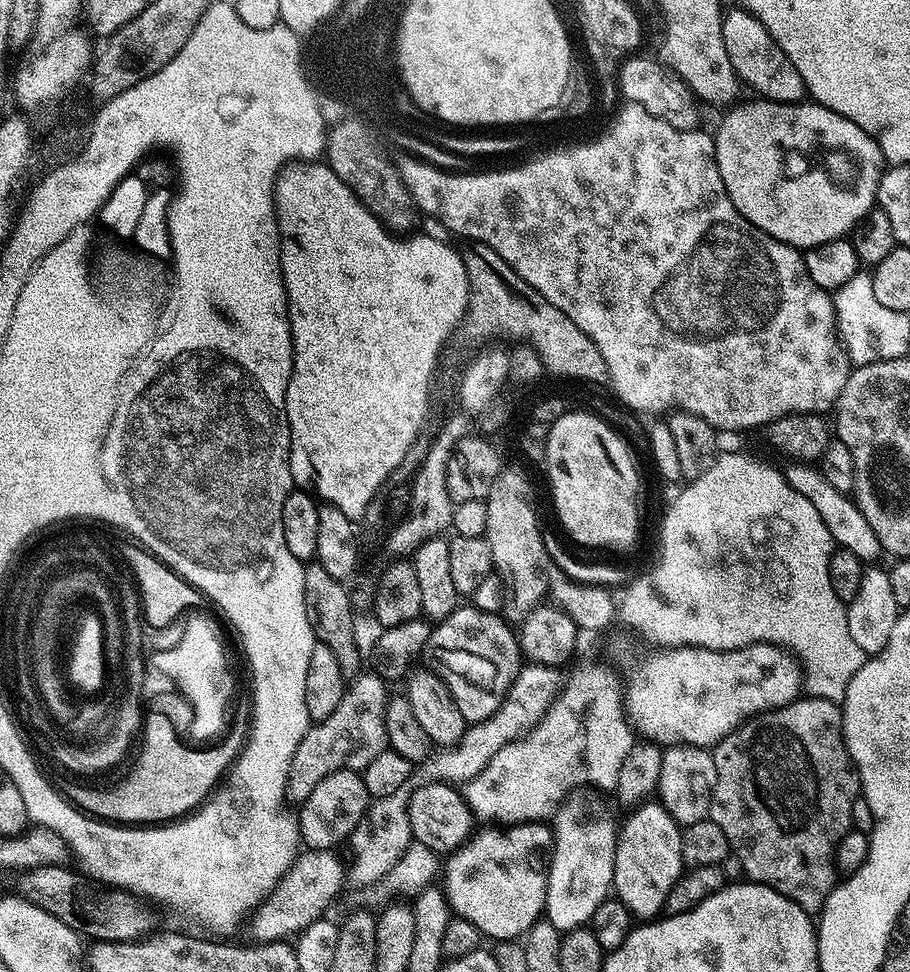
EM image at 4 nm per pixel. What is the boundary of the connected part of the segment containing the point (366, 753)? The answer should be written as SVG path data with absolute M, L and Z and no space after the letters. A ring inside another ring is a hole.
M364 670L351 677L342 694L342 702L338 702L334 714L330 714L330 718L325 720L315 721L302 742L298 742L298 750L294 750L294 758L290 758L290 770L286 778L284 799L288 804L303 804L306 798L310 798L310 790L314 790L314 786L318 786L322 778L343 768L360 772L388 748L384 715L390 692L389 689L384 689L384 677L372 672Z

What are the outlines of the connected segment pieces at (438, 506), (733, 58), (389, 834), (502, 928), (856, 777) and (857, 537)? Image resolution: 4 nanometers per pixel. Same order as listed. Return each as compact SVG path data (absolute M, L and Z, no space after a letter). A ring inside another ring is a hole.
M453 411L444 423L439 425L440 433L433 438L432 444L427 445L428 453L421 462L420 468L410 481L412 488L412 509L408 517L397 526L388 540L388 548L396 558L408 558L413 555L419 544L431 537L439 537L447 533L452 527L452 511L454 502L446 490L446 470L452 457L452 452L458 442L470 432L469 417L463 411Z
M736 6L723 13L722 43L726 45L726 55L730 57L730 66L734 66L736 76L741 85L753 88L757 97L773 100L779 104L799 104L805 99L806 89L802 82L802 74L794 70L794 62L782 54L782 46L774 42L774 38L743 6Z
M525 663L512 679L508 693L505 694L504 701L498 706L495 714L485 720L479 720L476 724L468 724L464 730L464 737L456 744L437 747L432 755L413 767L412 777L402 782L402 786L394 790L394 794L381 800L372 800L362 822L358 822L358 826L346 841L347 847L352 847L352 856L356 859L347 869L347 883L368 888L371 884L378 883L387 872L391 873L404 857L409 844L413 843L408 803L411 802L417 788L427 784L463 786L469 780L473 780L487 766L490 758L494 758L494 754L502 750L502 746L527 736L533 726L546 715L556 697L560 695L562 687L560 674L562 674L560 668Z
M533 822L530 824L513 824L511 826L488 826L485 832L477 831L475 835L469 839L463 847L457 848L455 852L447 857L448 865L443 865L442 878L444 881L442 886L448 895L448 904L452 907L453 913L466 918L468 922L474 922L474 926L478 926L481 937L492 939L492 942L502 940L515 940L523 937L529 931L533 924L545 915L544 903L546 902L547 886L548 886L548 867L552 860L553 849L553 829L544 822Z
M801 698L785 708L775 708L773 712L763 712L761 716L753 716L739 728L735 728L726 738L722 738L715 745L712 752L716 781L712 795L712 810L710 819L718 826L722 826L722 834L726 834L728 847L740 859L744 872L749 881L765 884L778 894L789 896L802 910L809 914L818 914L824 909L826 898L838 883L838 873L834 863L836 847L840 839L853 831L851 810L856 799L862 796L860 790L860 774L852 759L848 757L848 747L844 745L844 713L841 705L835 700L817 700L815 698Z
M788 462L788 465L783 465L782 471L788 485L798 490L798 494L802 494L802 498L806 498L806 502L810 502L810 506L814 506L818 514L822 514L822 522L826 522L826 530L830 530L833 545L850 550L850 554L854 554L859 560L879 561L876 559L882 556L882 549L878 534L874 534L870 522L866 522L862 510L849 493L834 490L834 486L826 482L823 472L812 462Z

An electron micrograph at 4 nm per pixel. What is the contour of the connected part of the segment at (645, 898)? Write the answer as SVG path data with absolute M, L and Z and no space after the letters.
M641 802L619 825L614 850L615 899L623 902L636 918L656 918L665 911L667 896L686 865L682 858L681 825L659 802Z

